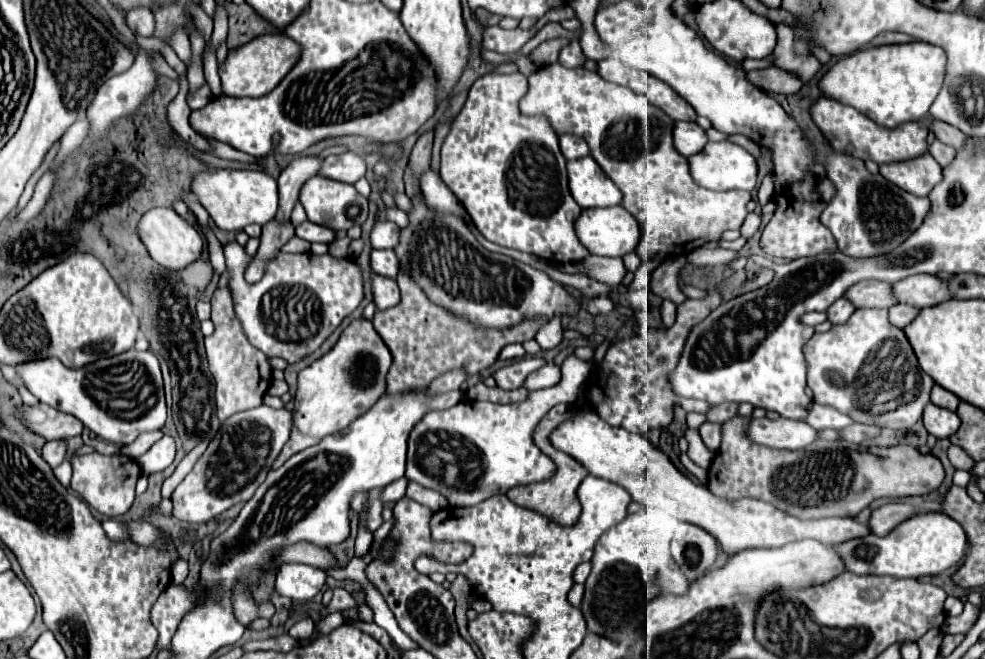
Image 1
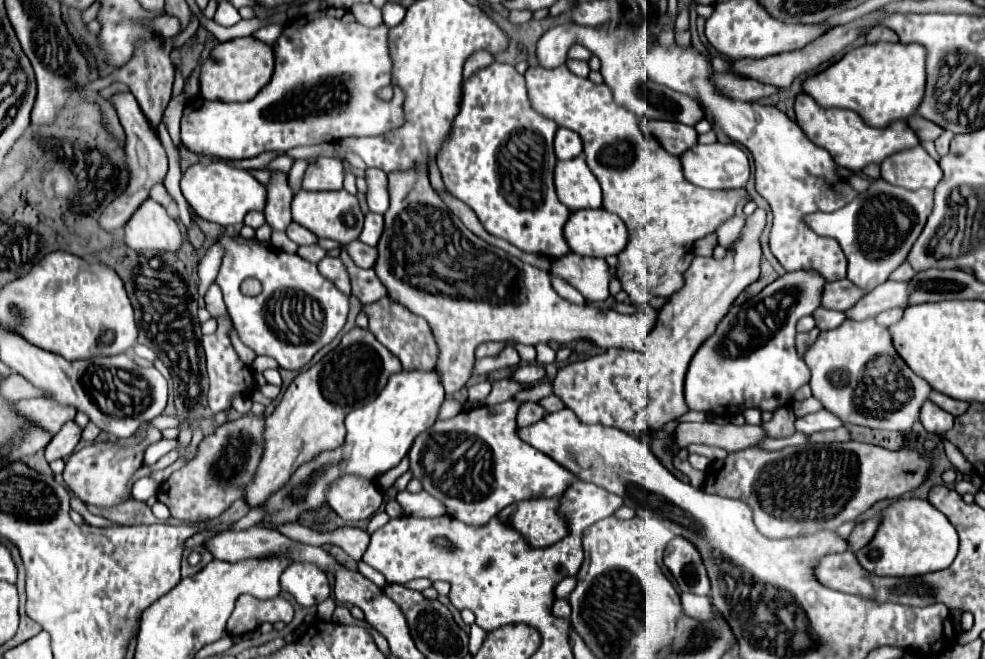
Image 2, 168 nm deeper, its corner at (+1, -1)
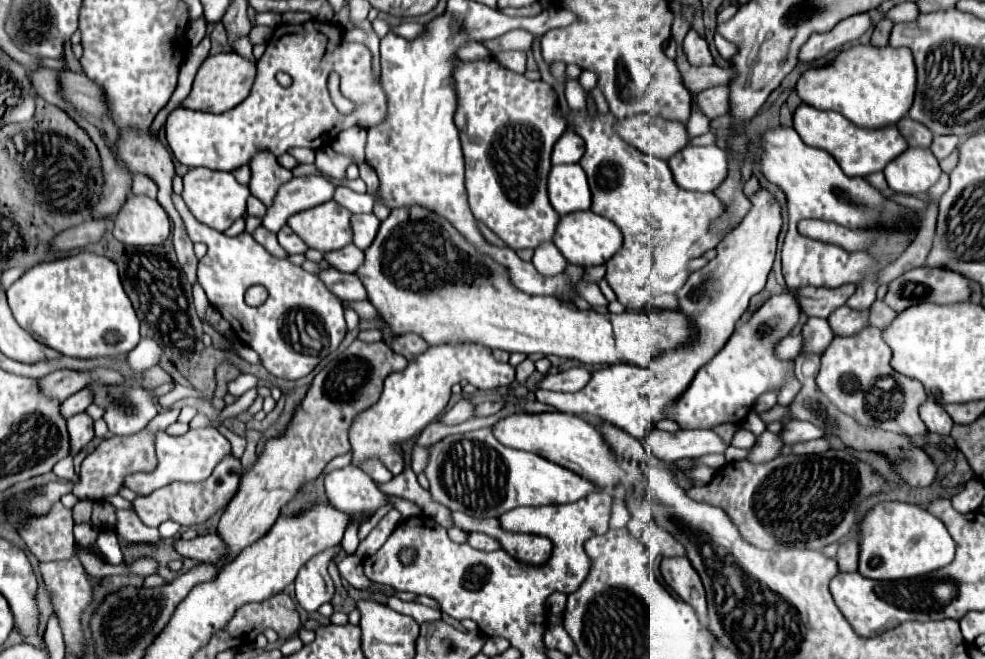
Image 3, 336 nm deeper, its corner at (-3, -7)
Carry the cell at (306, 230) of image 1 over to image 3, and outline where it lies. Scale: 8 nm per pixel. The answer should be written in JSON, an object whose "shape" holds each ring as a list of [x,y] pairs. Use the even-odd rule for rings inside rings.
{"shape":[[[287,225],[277,233],[277,239],[287,253],[305,253],[307,251],[307,245]]]}

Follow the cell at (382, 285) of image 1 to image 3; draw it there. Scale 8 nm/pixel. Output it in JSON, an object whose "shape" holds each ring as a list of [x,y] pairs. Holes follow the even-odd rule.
{"shape":[[[325,269],[317,275],[325,287],[329,287],[329,291],[333,291],[333,295],[337,295],[339,299],[345,301],[365,301],[367,293],[363,283],[357,279],[357,275],[353,273],[343,273],[343,271],[335,271],[335,269]]]}

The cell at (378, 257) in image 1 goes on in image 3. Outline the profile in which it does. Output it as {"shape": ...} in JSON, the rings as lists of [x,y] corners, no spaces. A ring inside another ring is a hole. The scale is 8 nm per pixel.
{"shape":[[[345,245],[343,249],[337,251],[329,251],[325,253],[325,261],[337,269],[337,271],[345,271],[345,273],[353,273],[361,263],[363,263],[363,251],[357,249],[355,245]]]}

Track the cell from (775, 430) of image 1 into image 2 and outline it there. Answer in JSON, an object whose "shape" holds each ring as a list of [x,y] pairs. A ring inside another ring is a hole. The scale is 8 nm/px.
{"shape":[[[713,421],[705,423],[679,423],[675,431],[675,441],[679,447],[687,447],[691,443],[705,443],[723,447],[727,451],[741,451],[747,447],[757,447],[767,437],[761,425],[719,425]]]}

